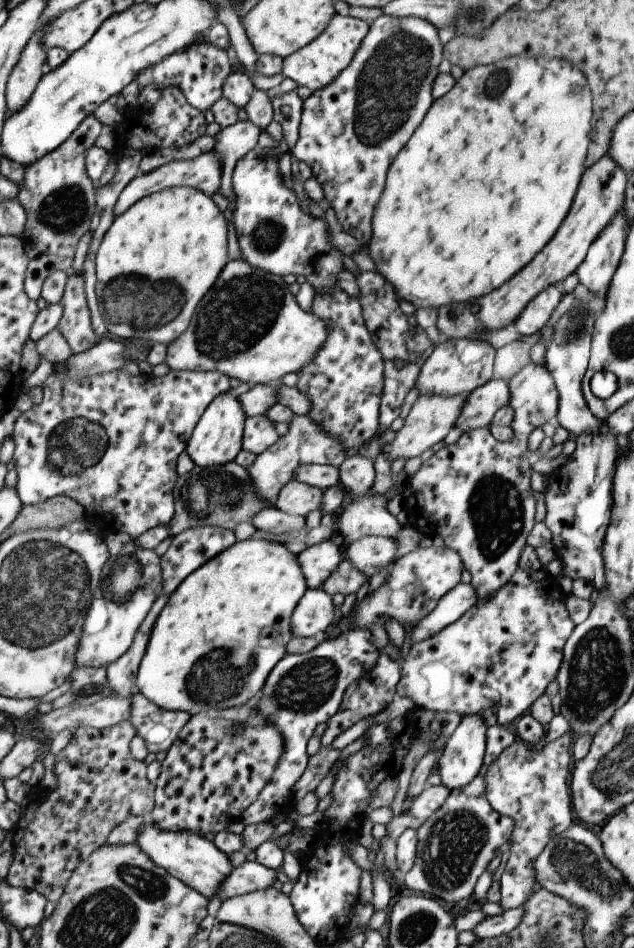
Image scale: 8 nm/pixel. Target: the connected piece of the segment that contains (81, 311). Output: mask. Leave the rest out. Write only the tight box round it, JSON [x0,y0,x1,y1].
[56,273,96,355]

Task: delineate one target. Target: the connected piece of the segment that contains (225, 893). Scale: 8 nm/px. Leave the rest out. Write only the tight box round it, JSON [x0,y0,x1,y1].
[216,861,275,900]

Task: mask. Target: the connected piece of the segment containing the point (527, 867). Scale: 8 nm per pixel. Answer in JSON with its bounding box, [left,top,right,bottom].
[484,729,574,911]

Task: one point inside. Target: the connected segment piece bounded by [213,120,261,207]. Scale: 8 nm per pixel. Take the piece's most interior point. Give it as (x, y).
(231, 143)

